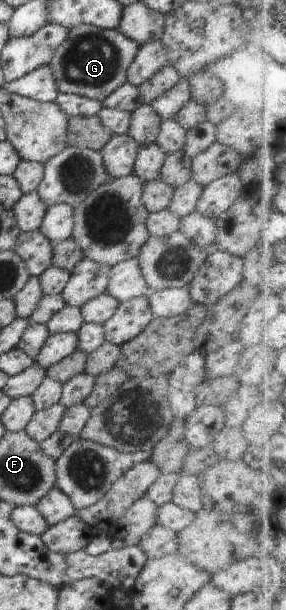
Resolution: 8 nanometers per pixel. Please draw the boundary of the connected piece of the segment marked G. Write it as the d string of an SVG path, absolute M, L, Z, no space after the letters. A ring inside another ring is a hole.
M78 25L69 29L68 38L50 61L60 93L78 94L102 102L113 90L127 82L127 70L138 54L139 44L118 29Z

